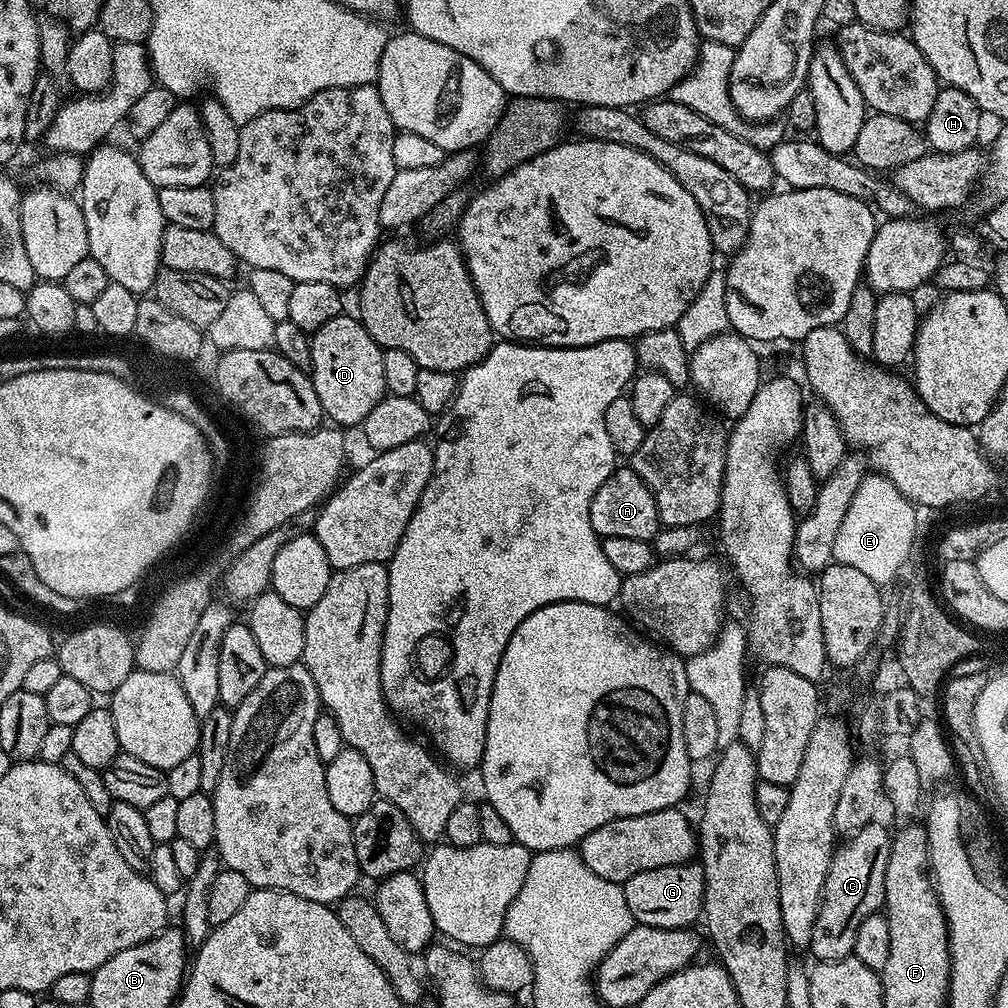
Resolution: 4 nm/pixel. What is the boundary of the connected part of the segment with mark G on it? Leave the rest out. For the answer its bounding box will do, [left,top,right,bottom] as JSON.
[622,862,704,928]

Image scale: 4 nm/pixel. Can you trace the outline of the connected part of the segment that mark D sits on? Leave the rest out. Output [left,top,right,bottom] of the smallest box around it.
[311,319,386,426]

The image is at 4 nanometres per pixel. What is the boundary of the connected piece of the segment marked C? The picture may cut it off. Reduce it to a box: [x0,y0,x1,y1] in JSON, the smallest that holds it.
[810,822,891,961]

